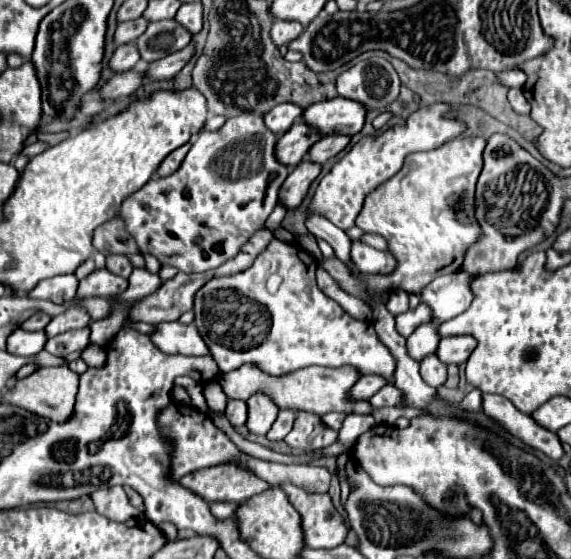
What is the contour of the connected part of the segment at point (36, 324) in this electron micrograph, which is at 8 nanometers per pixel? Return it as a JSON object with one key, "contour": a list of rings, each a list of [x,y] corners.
{"contour":[[[39,312],[39,314],[31,316],[27,322],[23,322],[23,324],[21,324],[21,328],[23,328],[23,330],[43,330],[43,328],[47,326],[47,322],[49,322],[49,320],[51,320],[51,318],[49,318],[47,314]]]}

